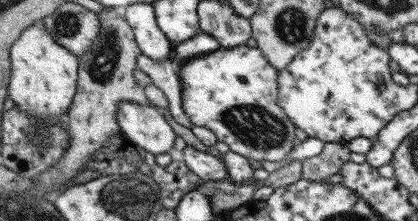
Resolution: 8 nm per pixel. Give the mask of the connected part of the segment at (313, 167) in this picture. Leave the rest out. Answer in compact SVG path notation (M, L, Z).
M325 142L316 156L301 161L301 179L320 181L336 178L340 166L348 162L348 158L350 151L344 144Z

